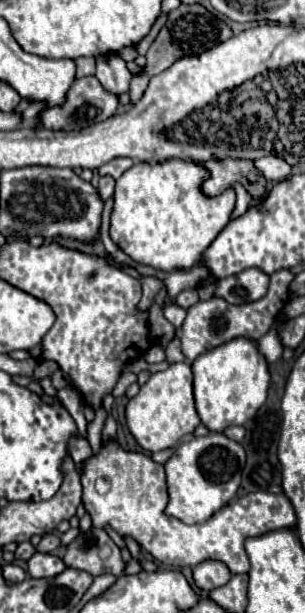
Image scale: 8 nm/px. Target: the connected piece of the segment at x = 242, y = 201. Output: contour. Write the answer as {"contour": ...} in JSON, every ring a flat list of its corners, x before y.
{"contour":[[234,183,234,191,236,191,236,195,238,195,238,199,236,199,236,209,234,209,234,215,232,215,232,219,236,219,236,217,240,217,248,207,250,207,250,203,252,203,252,197,250,197,250,193,240,185,240,183]]}

